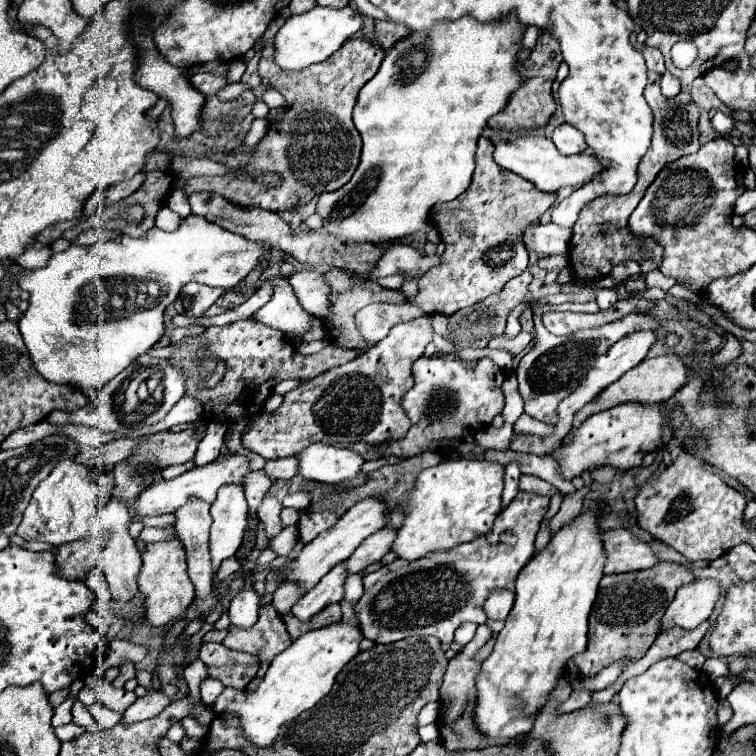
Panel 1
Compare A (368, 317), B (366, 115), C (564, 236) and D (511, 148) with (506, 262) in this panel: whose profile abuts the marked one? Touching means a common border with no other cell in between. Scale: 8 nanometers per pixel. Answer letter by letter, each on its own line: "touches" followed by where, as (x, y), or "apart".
A: touches (417, 306)
B: touches (471, 176)
C: touches (522, 235)
D: touches (516, 173)

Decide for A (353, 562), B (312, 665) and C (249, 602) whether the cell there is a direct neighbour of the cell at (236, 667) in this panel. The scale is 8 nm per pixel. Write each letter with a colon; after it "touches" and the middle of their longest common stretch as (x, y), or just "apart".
A: apart
B: touches (235, 688)
C: apart

